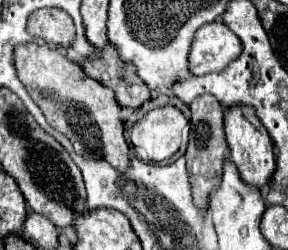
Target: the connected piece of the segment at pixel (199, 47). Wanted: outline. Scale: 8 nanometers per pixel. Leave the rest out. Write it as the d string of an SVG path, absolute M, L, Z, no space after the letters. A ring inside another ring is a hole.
M216 20L200 28L194 36L188 62L190 72L196 76L220 72L224 70L236 56L240 56L240 40L224 26L224 22Z

